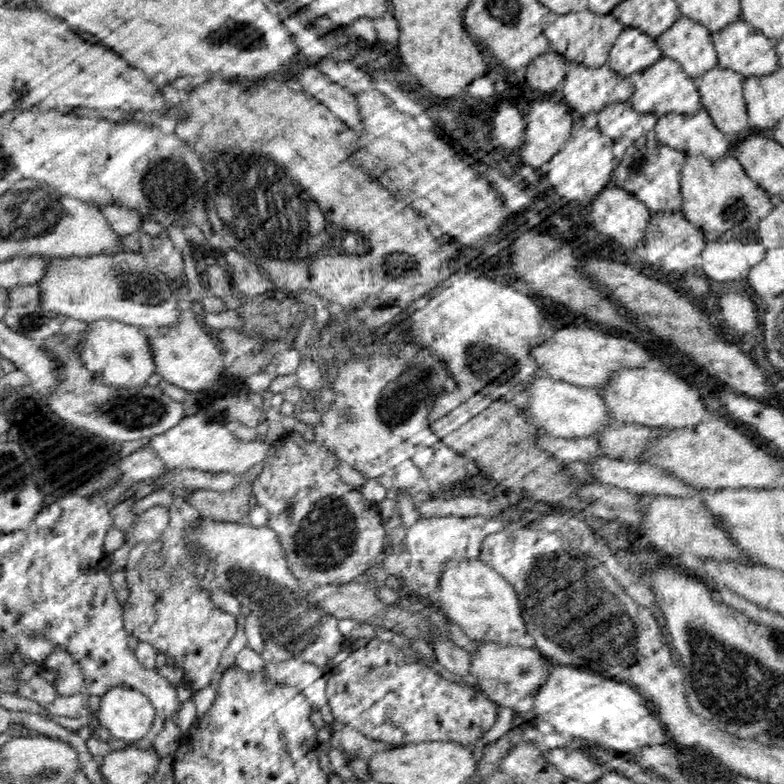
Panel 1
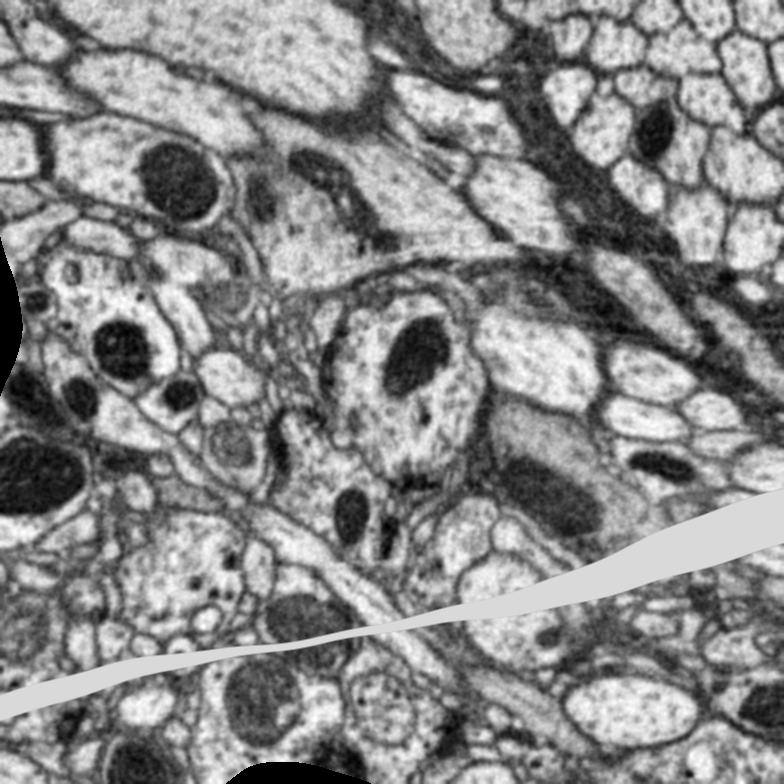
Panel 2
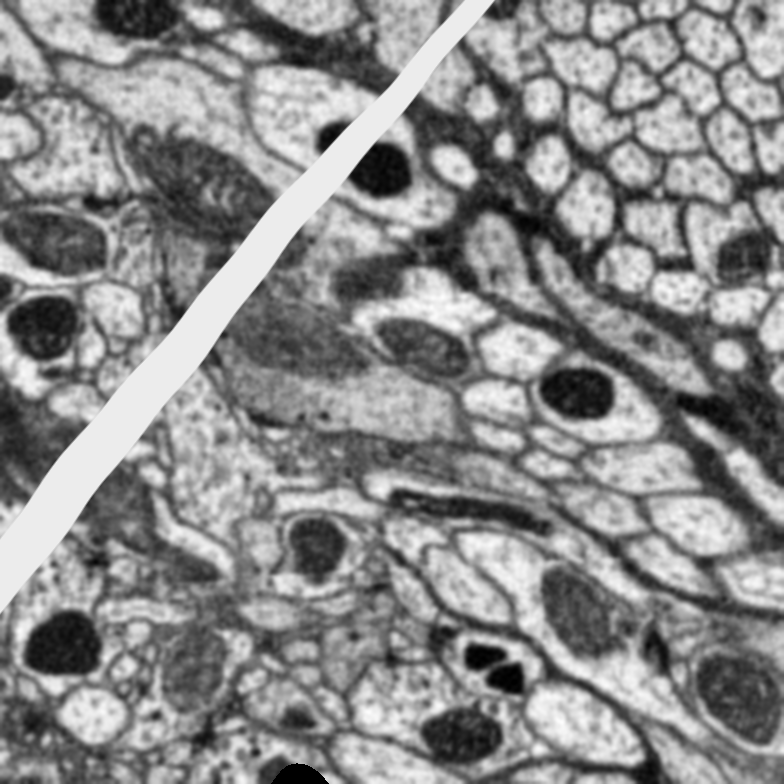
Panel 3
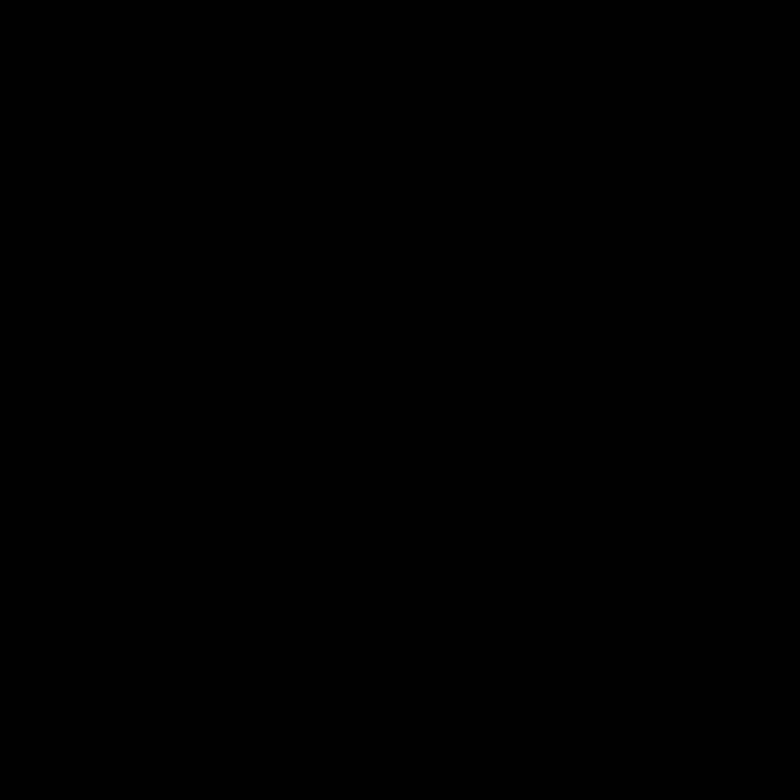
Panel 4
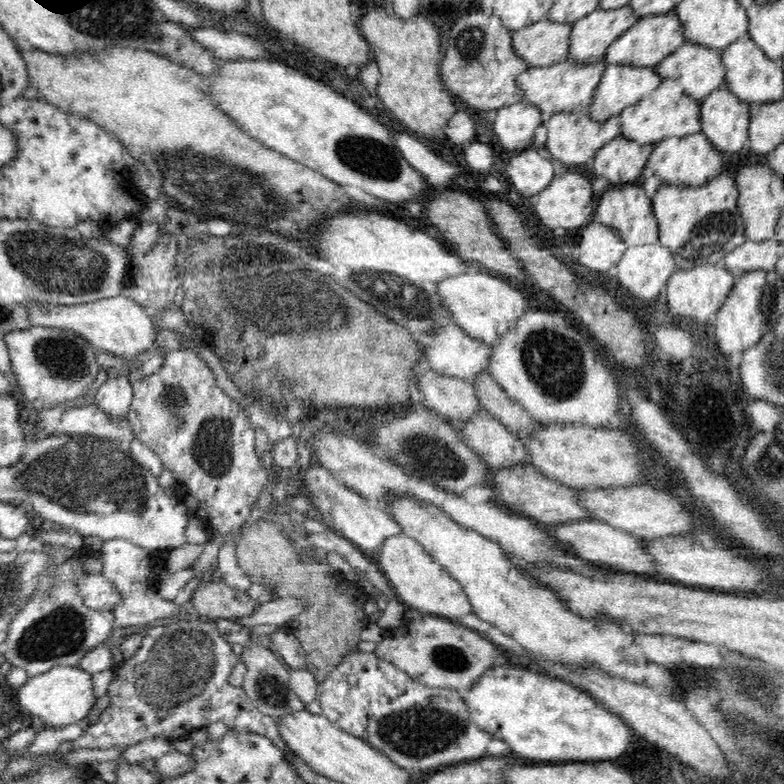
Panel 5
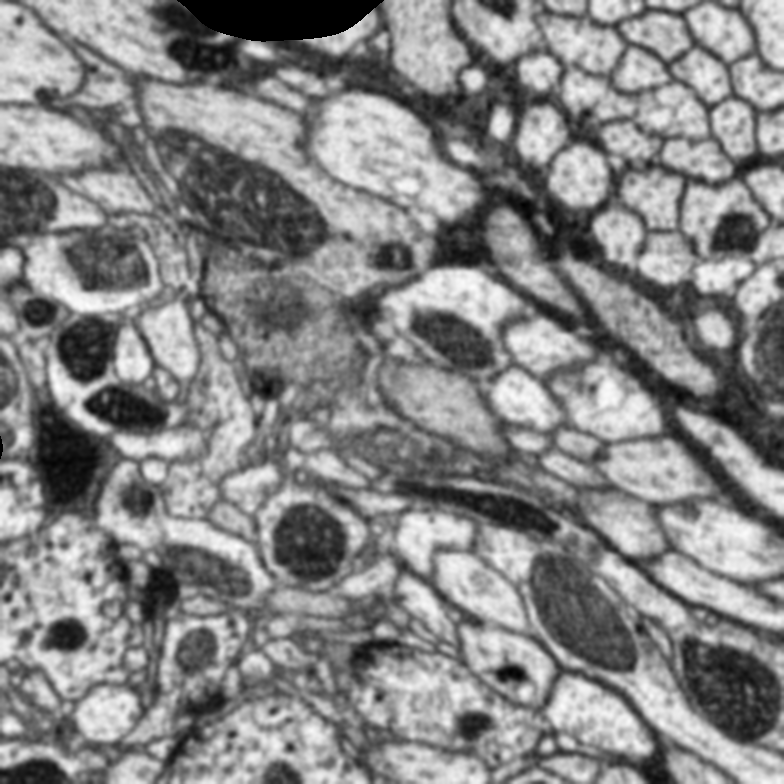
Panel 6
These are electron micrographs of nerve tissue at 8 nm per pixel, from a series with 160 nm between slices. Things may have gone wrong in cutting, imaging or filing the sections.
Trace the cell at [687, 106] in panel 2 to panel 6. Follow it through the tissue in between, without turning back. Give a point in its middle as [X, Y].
[705, 159]

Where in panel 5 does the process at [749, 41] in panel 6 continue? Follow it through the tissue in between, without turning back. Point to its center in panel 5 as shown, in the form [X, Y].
[716, 19]

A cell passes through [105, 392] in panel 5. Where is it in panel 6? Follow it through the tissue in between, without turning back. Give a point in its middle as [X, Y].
[132, 358]

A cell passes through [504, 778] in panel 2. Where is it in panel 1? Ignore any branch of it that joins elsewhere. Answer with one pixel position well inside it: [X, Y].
[431, 768]

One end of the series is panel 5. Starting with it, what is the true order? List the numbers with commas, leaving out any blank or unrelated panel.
5, 3, 6, 1, 2

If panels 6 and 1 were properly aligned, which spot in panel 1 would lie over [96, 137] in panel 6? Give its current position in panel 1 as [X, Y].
[108, 144]

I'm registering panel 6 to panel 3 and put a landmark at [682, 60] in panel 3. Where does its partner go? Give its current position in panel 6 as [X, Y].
[685, 61]

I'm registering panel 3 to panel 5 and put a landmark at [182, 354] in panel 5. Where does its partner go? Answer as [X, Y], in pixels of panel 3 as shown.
[151, 336]

